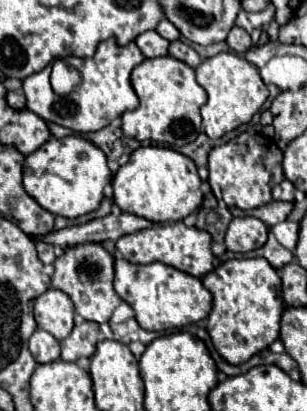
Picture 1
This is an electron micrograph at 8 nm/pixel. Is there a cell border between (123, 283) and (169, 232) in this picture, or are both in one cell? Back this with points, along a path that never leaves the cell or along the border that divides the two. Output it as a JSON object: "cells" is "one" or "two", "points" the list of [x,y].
{"cells":"two","points":[[119,254],[124,259],[130,261],[130,263],[148,265],[148,263],[160,262],[176,267],[176,269],[186,273]]}

